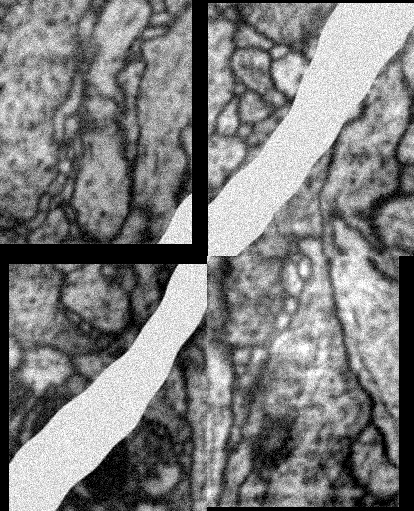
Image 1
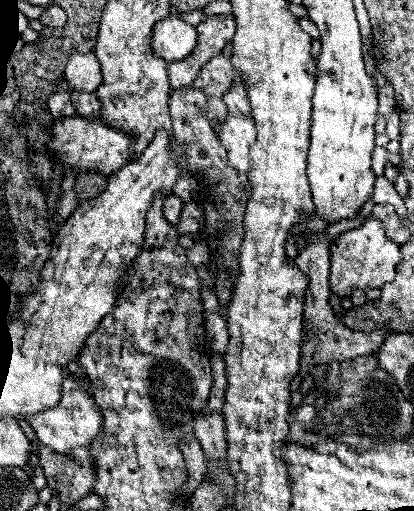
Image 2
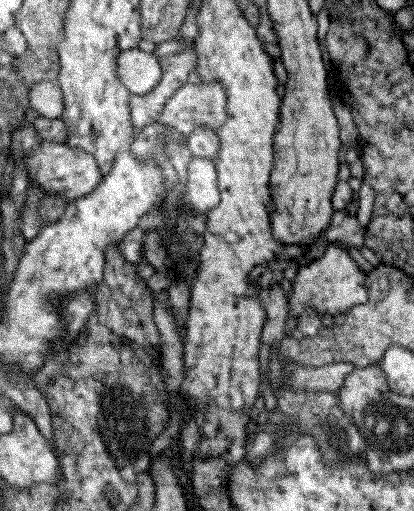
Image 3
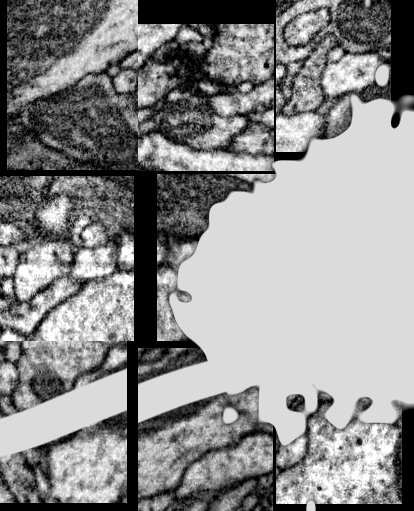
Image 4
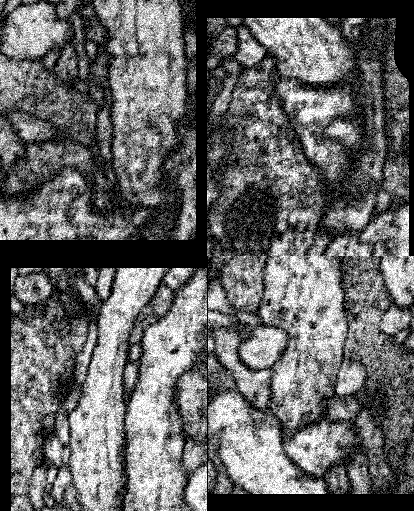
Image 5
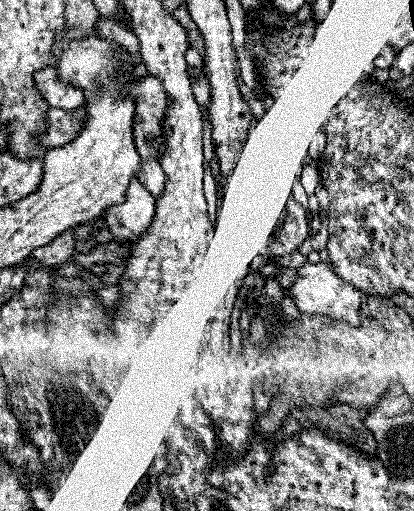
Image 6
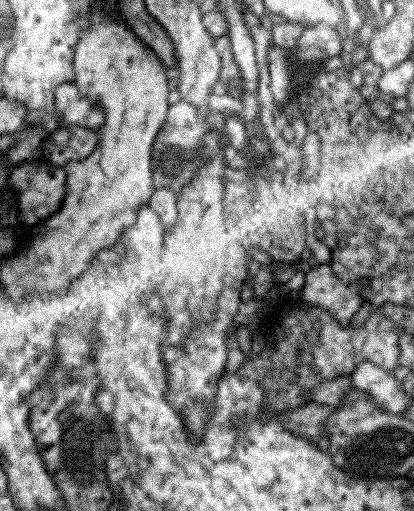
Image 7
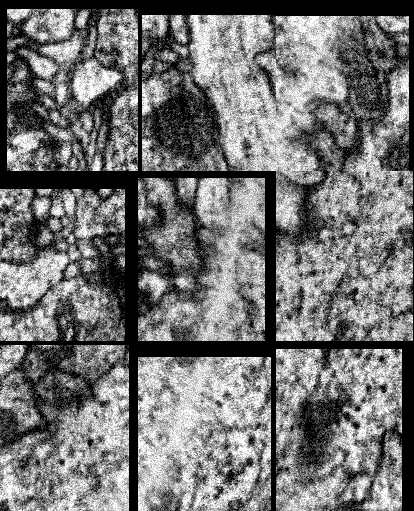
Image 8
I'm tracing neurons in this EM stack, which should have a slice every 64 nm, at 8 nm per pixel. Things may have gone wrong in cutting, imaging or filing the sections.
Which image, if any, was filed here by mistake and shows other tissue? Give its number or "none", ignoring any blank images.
4

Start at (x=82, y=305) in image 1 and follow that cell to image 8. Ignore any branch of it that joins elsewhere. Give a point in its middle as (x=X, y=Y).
(x=20, y=286)

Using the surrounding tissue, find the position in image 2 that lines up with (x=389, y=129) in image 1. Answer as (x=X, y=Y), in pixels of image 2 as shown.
(x=114, y=58)

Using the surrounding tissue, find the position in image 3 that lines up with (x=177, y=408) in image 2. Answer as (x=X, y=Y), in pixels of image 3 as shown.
(x=130, y=440)

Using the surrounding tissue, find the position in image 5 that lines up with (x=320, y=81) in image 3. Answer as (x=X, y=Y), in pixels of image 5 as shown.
(x=92, y=375)

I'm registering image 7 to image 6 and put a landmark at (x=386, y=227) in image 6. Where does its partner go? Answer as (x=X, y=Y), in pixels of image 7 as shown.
(x=399, y=249)

